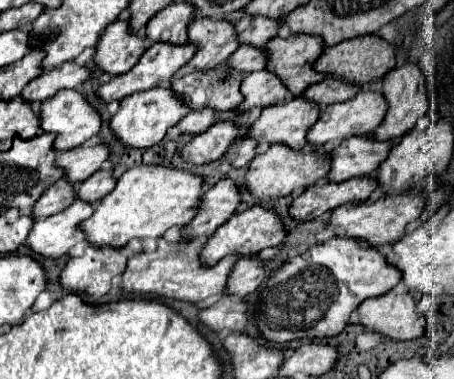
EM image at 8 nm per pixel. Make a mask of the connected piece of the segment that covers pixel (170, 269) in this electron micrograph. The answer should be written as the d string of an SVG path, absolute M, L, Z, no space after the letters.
M200 238L198 242L164 242L158 240L158 250L152 254L136 254L128 260L128 268L122 274L120 286L126 292L132 292L136 296L148 296L148 298L170 298L180 302L198 302L214 294L222 294L222 286L226 286L226 272L230 272L230 258L226 262L218 262L218 266L204 268L198 266L198 250L206 244L206 238Z

